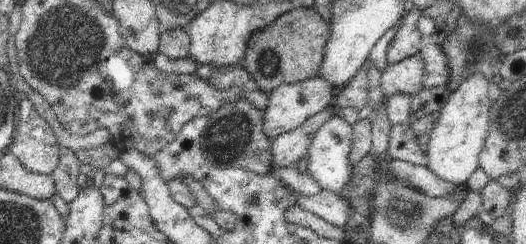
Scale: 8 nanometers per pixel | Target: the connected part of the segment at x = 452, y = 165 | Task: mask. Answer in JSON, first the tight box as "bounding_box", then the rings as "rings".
{"bounding_box":[426,73,492,186],"rings":[[[481,73],[468,75],[461,85],[450,93],[449,101],[441,109],[439,119],[432,129],[426,165],[437,177],[463,186],[479,165],[479,154],[485,145],[489,131],[489,112],[492,101],[488,96],[489,79]]]}

